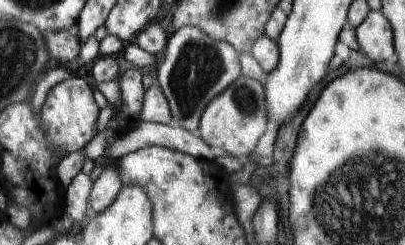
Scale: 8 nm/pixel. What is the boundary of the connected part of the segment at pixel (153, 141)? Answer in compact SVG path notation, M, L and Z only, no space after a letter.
M141 122L135 129L117 138L108 150L105 150L107 165L115 164L117 158L148 148L170 148L182 151L194 158L213 161L216 151L203 139L192 135L174 122L169 124Z

